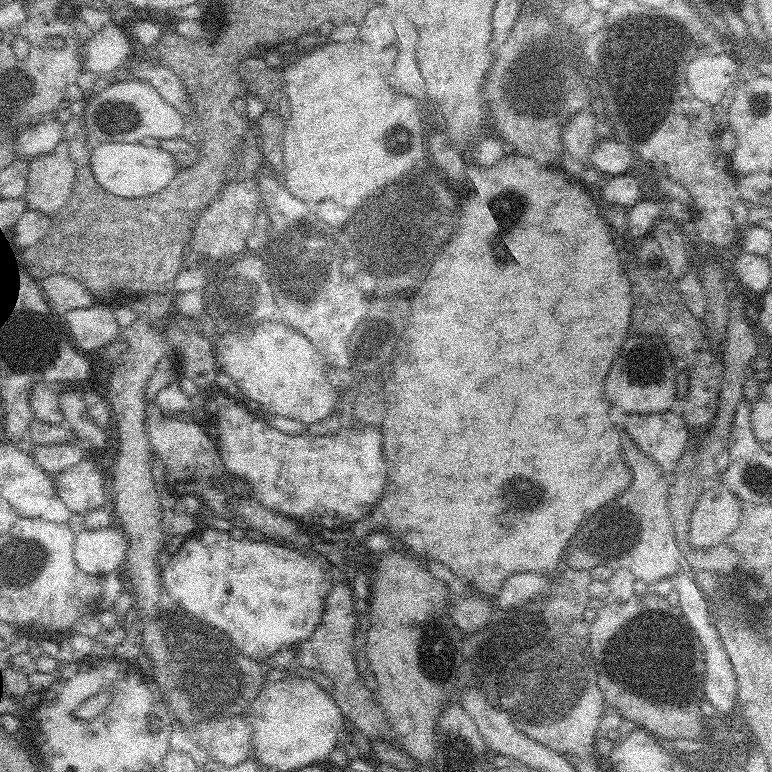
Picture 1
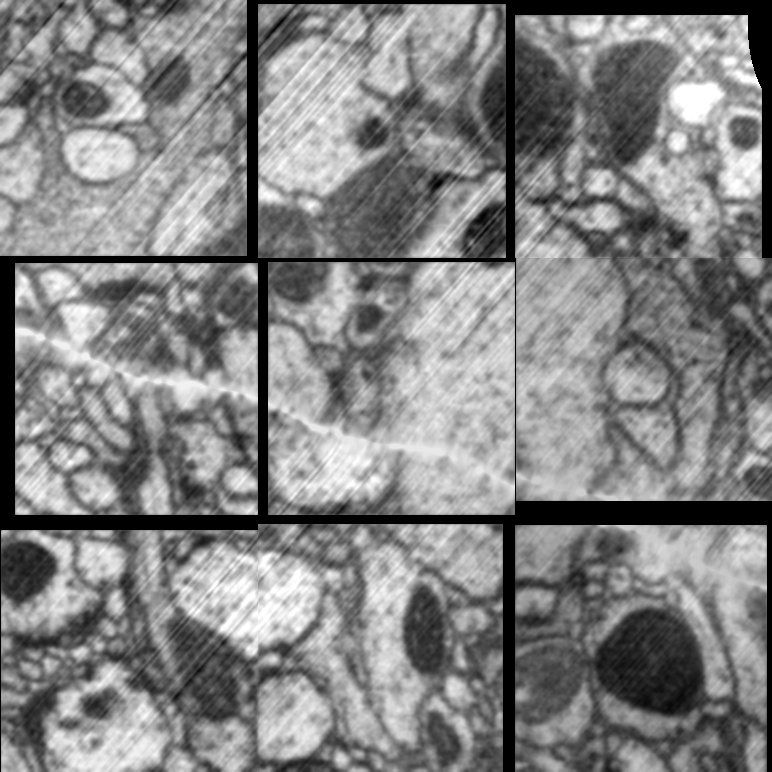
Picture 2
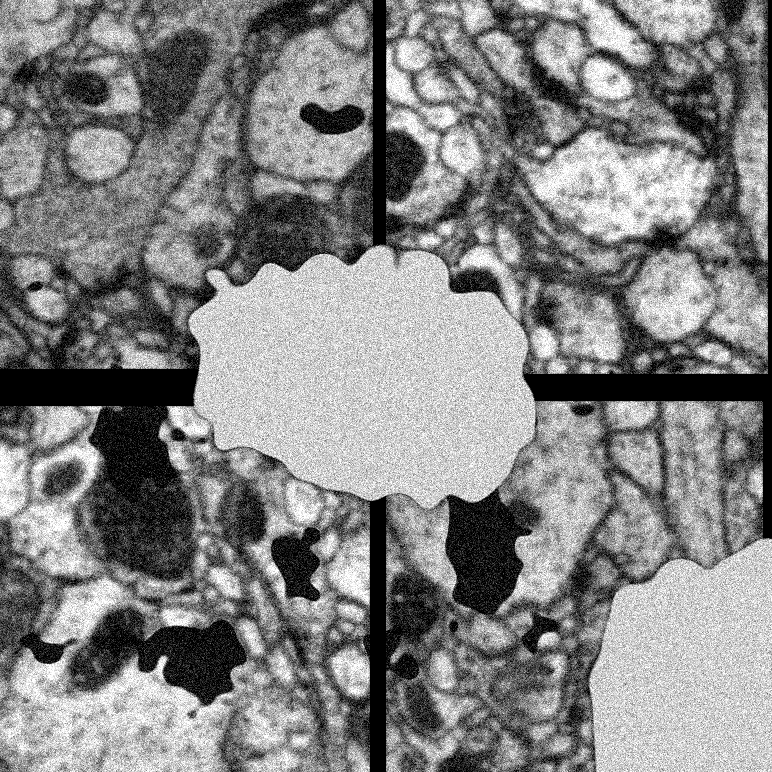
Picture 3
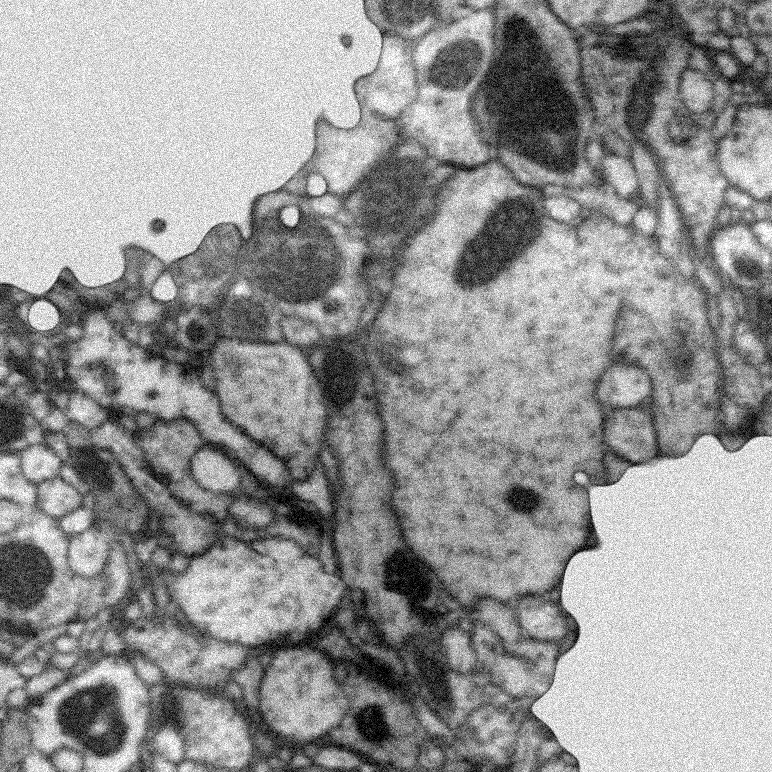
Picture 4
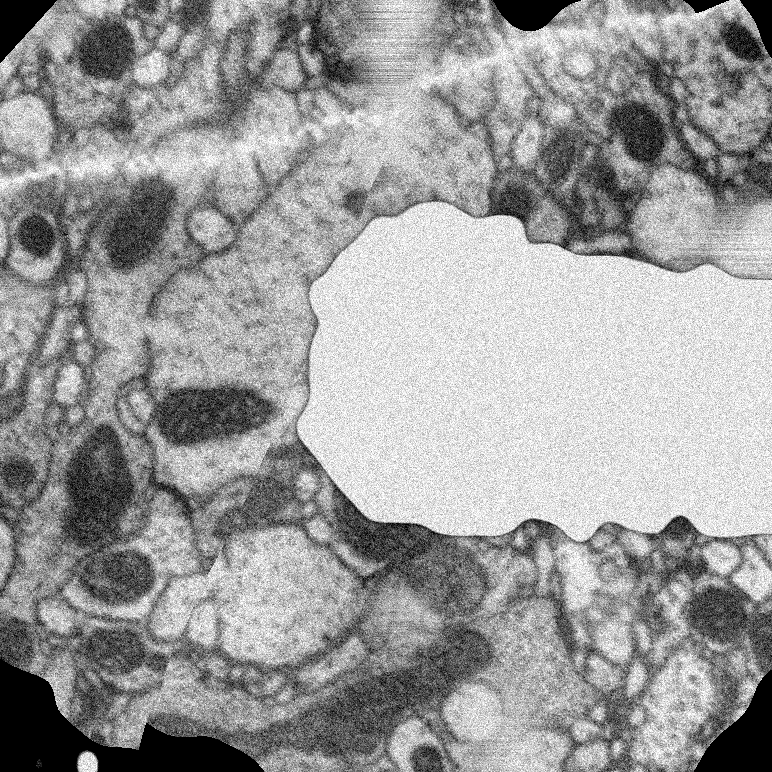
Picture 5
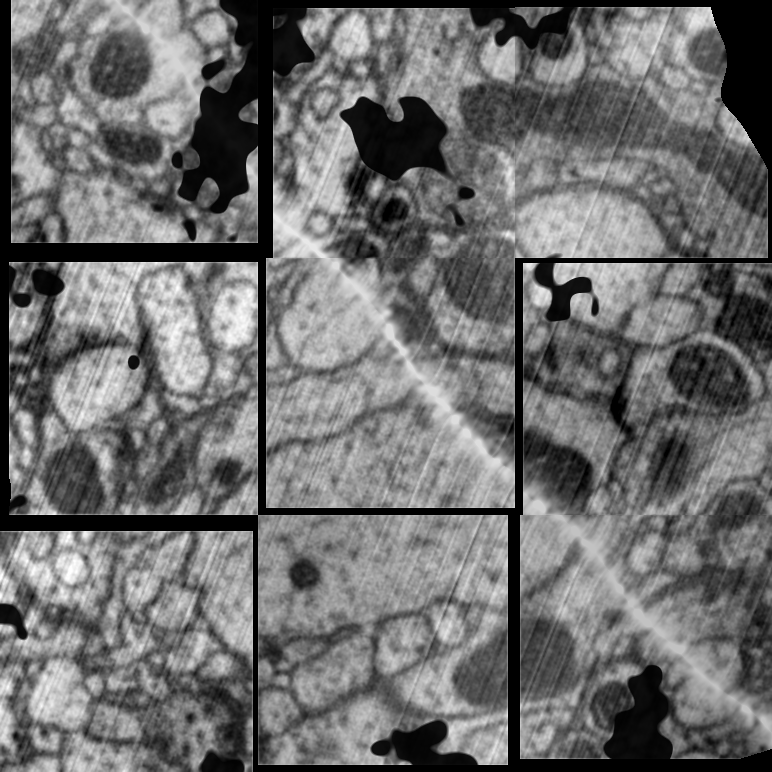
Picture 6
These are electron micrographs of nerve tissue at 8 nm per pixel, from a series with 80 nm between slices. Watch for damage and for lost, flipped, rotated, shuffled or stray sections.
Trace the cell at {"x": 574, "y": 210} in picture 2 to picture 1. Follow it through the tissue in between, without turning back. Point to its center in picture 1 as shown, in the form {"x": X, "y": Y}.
{"x": 625, "y": 189}

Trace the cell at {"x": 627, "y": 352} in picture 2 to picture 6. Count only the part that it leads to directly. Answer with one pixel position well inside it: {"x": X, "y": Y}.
{"x": 446, "y": 619}

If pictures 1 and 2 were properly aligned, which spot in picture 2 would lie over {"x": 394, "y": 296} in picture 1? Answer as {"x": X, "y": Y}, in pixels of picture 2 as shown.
{"x": 387, "y": 284}

